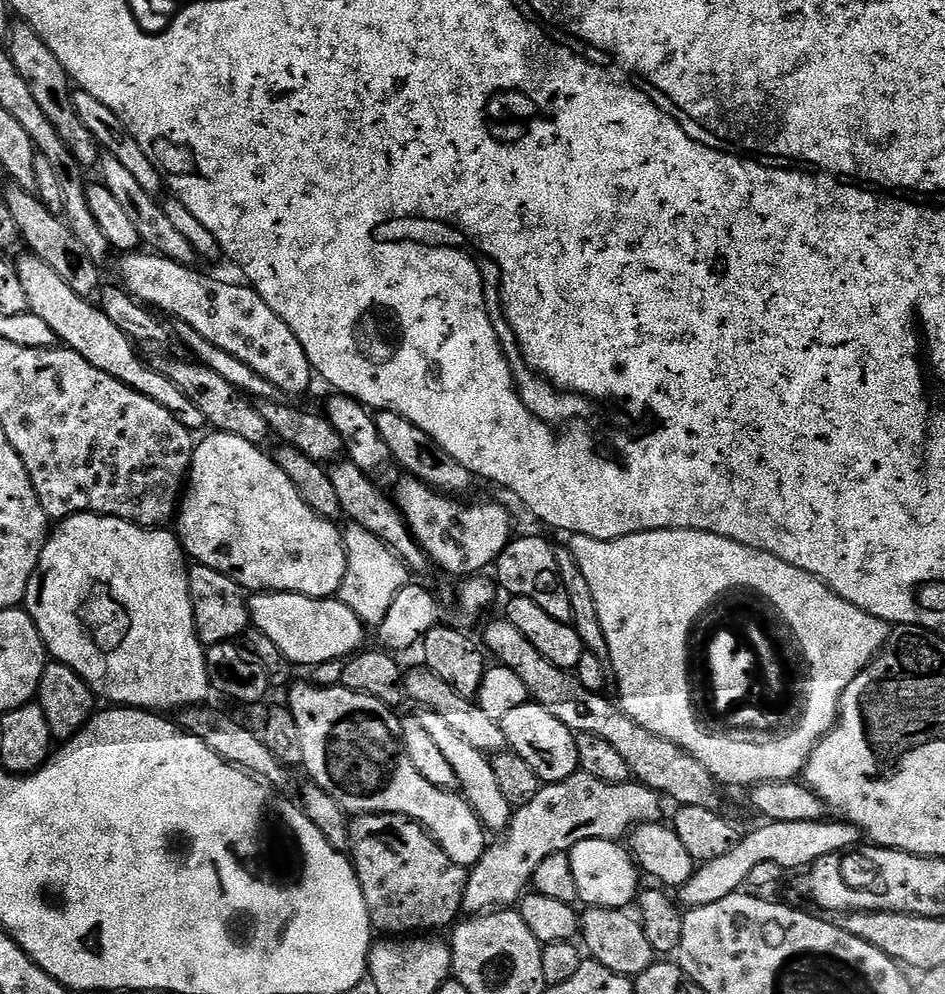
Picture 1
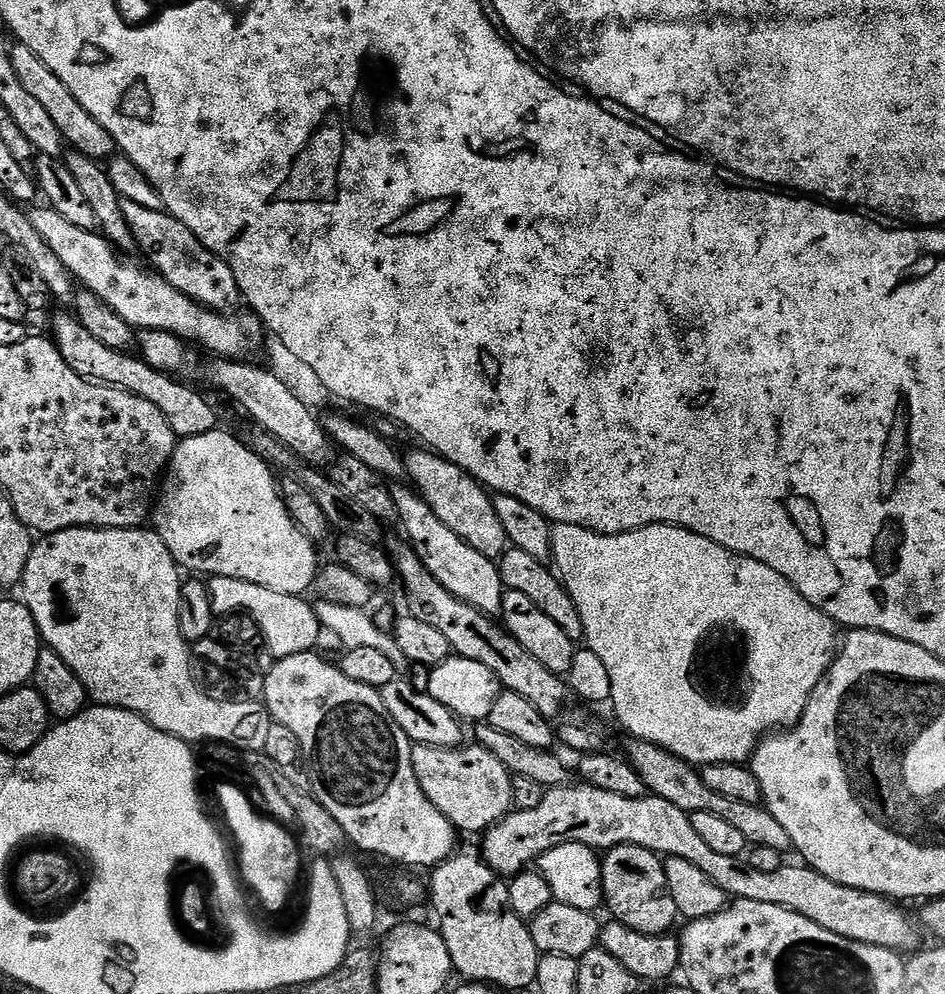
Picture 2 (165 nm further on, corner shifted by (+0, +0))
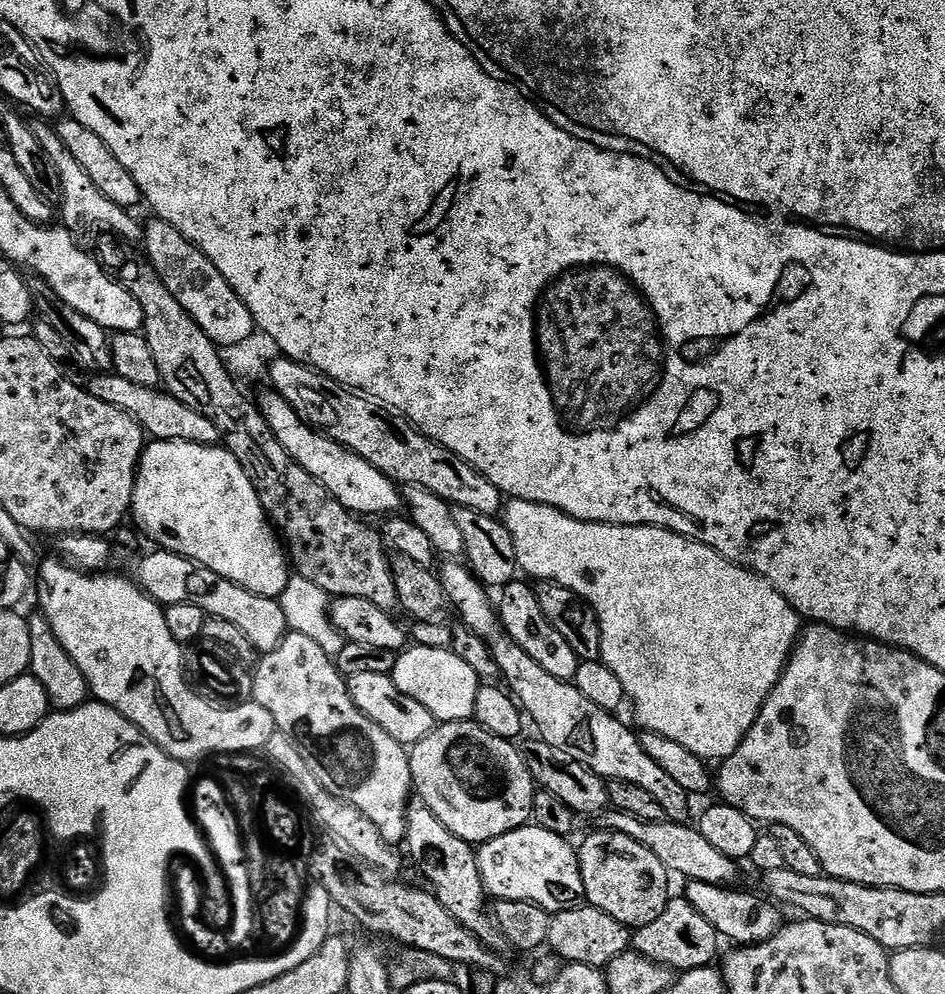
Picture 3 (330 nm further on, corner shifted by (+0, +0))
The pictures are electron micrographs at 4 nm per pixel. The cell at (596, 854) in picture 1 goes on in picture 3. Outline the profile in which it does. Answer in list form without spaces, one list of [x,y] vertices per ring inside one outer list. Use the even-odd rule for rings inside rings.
[[[525,826],[479,845],[476,861],[485,893],[493,901],[531,902],[553,914],[581,907],[585,903],[586,889],[577,849],[572,842],[558,834],[550,834],[550,830]]]

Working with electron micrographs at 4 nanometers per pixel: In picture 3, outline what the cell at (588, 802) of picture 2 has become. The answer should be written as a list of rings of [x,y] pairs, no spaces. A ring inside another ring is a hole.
[[[615,810],[605,811],[602,816],[603,820],[603,827],[607,831],[628,835],[635,842],[640,842],[662,862],[664,867],[668,868],[669,873],[684,876],[685,881],[697,880],[725,886],[737,883],[737,861],[726,858],[726,854],[722,854],[710,842],[706,842],[706,838],[702,838],[699,827],[691,823],[676,824],[667,818],[658,822],[642,822],[638,818],[630,818],[630,814],[622,814]]]

